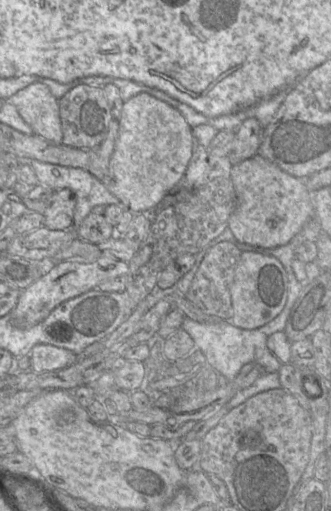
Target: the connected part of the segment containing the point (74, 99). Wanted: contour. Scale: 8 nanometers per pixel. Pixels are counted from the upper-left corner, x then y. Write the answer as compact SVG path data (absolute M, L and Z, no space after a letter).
M85 84L77 85L59 100L59 113L62 144L81 149L91 149L102 143L113 119L102 87Z

